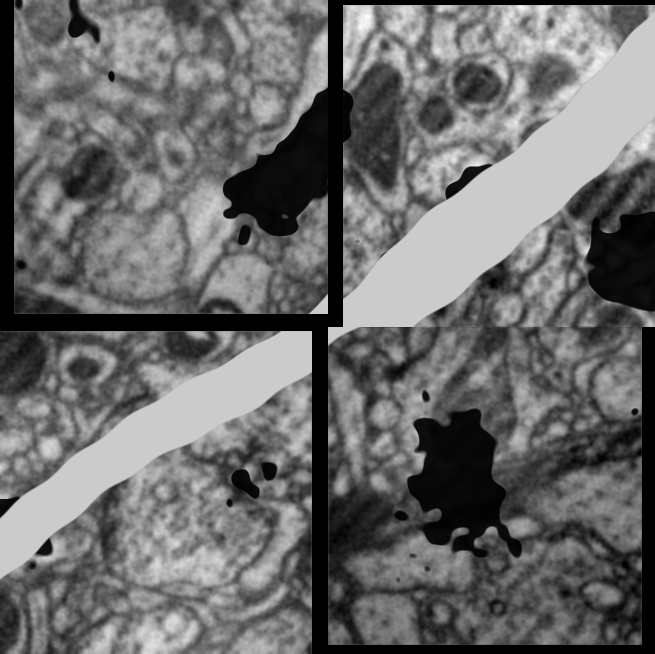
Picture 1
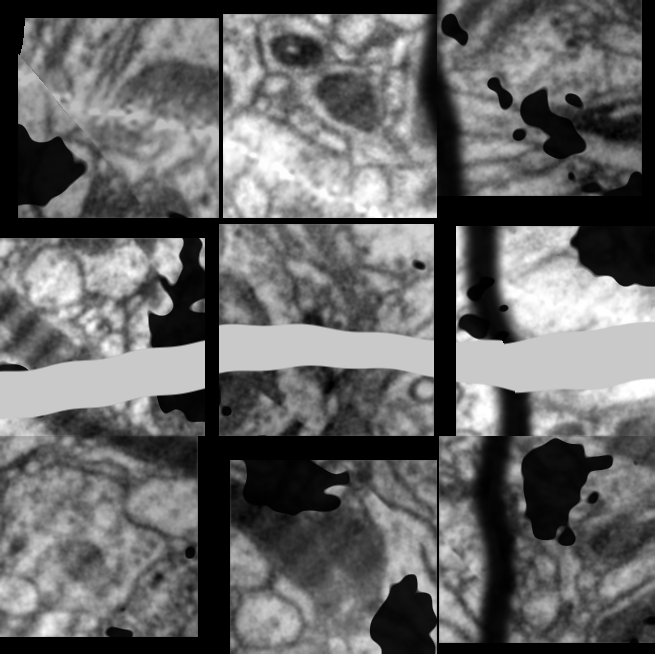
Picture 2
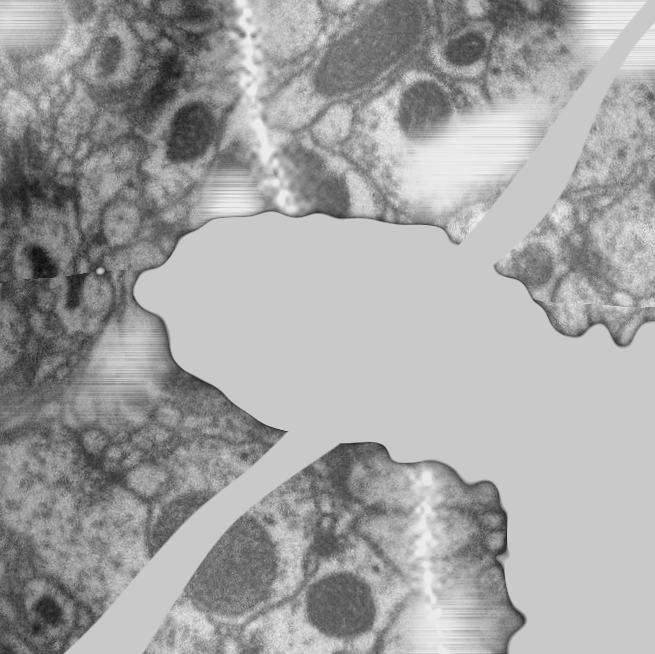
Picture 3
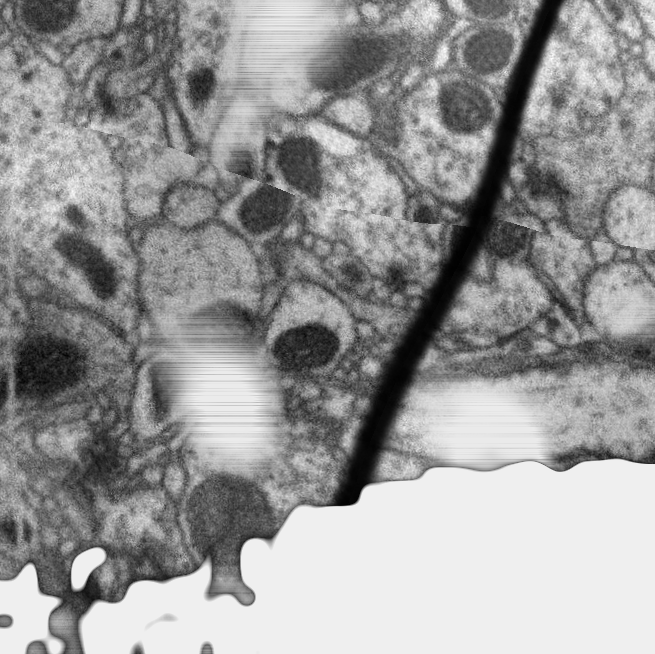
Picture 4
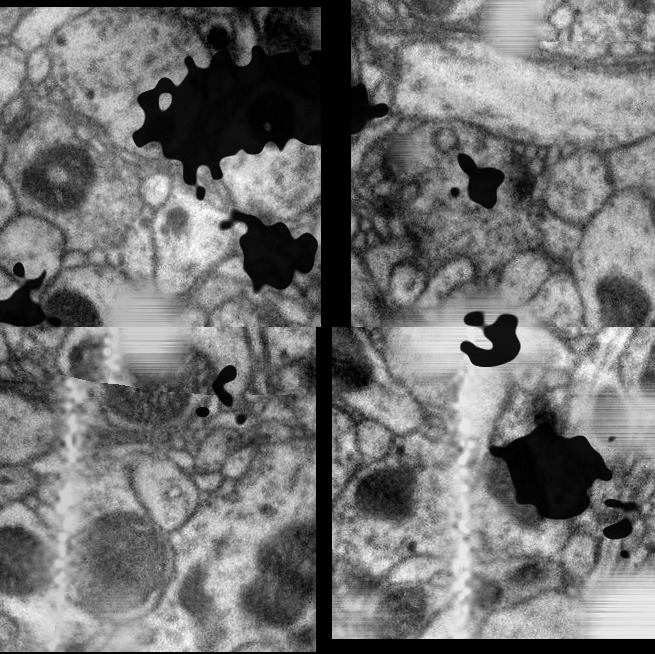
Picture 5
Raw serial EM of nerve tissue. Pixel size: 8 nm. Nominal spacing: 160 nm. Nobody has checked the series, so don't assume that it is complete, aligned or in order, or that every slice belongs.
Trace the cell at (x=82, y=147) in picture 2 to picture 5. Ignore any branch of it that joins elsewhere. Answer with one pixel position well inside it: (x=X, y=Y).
(x=29, y=250)

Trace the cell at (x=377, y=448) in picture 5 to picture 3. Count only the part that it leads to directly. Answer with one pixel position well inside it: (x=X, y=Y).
(x=334, y=127)

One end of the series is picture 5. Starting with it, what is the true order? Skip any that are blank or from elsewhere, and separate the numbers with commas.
5, 3, 4, 1, 2

